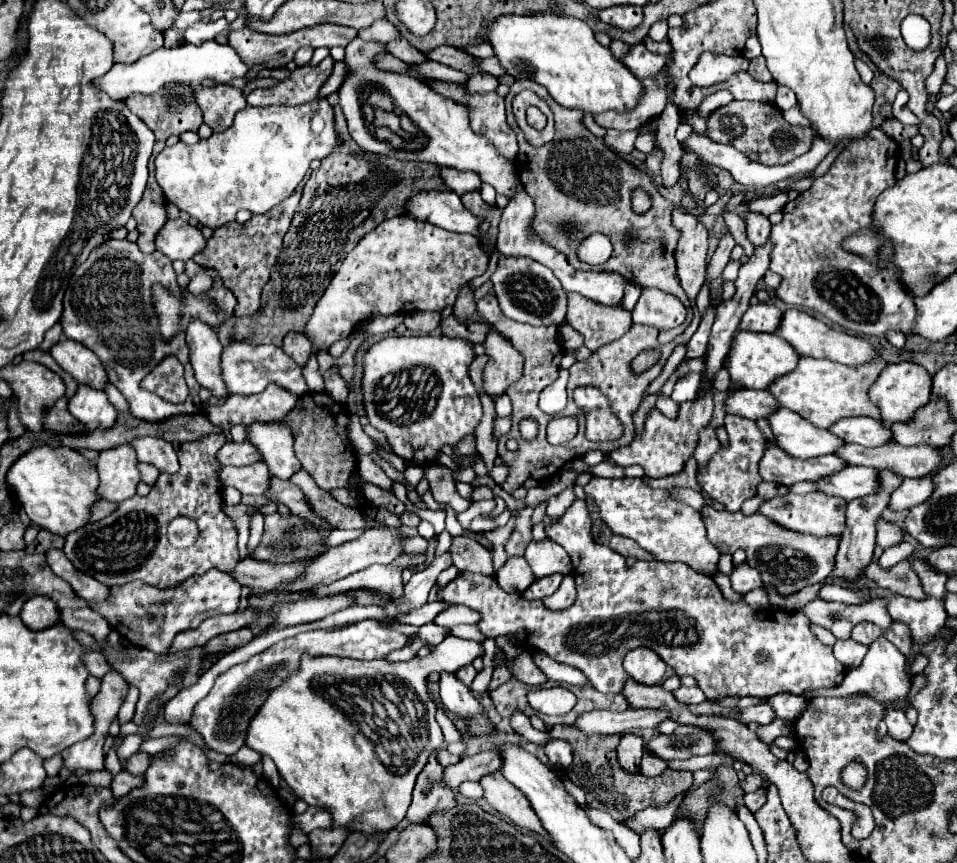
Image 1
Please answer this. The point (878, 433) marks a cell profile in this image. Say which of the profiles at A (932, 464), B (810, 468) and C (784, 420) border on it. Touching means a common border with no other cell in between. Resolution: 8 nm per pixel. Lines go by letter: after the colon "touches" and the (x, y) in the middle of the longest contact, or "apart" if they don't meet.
A: touches (867, 446)
B: apart
C: touches (836, 435)

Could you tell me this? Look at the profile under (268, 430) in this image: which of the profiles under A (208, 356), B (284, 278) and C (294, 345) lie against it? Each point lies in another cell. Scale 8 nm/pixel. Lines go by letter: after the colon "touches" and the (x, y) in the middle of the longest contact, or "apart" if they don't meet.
A: apart
B: apart
C: apart

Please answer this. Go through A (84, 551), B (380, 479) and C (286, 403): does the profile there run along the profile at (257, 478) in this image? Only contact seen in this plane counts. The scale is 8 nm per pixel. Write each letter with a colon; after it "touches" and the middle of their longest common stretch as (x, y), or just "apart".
A: touches (218, 477)
B: apart
C: apart

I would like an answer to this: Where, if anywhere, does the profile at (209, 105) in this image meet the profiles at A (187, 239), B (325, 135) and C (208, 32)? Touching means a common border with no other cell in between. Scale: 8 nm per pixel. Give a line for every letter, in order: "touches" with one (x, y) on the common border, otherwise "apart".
A: apart
B: touches (232, 122)
C: apart

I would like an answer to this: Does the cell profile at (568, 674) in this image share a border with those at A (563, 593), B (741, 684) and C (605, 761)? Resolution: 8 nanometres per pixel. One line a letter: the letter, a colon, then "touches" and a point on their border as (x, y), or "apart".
A: apart
B: touches (563, 663)
C: apart

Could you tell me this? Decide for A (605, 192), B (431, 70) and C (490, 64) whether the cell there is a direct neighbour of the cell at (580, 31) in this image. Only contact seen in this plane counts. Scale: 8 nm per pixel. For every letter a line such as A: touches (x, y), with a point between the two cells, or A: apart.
A: touches (550, 95)
B: apart
C: touches (500, 64)

